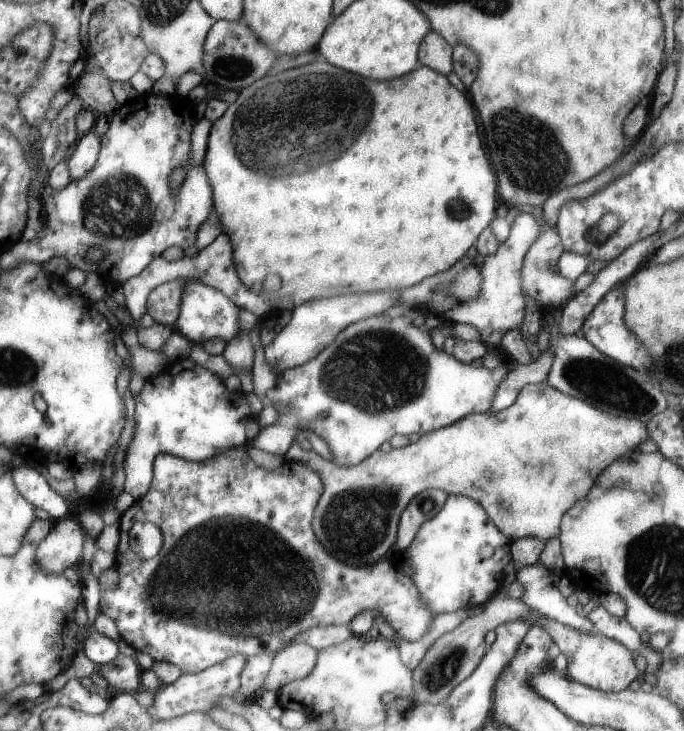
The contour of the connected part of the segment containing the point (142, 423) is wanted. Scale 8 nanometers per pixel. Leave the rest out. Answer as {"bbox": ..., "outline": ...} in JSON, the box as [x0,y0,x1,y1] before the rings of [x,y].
{"bbox":[124,358,254,500],"outline":[[[190,358],[172,361],[166,369],[144,383],[140,394],[135,398],[135,429],[132,440],[124,451],[124,486],[136,500],[148,492],[153,479],[153,461],[157,454],[170,453],[191,461],[208,460],[220,451],[234,447],[247,447],[246,422],[254,415],[244,392],[232,392],[224,380],[196,364]]]}

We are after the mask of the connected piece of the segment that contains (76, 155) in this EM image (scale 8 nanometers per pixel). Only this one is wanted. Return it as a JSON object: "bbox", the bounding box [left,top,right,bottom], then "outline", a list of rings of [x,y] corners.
{"bbox":[67,130,104,180],"outline":[[[92,130],[76,140],[74,148],[67,156],[74,180],[80,180],[97,166],[103,147],[103,136],[104,134]]]}

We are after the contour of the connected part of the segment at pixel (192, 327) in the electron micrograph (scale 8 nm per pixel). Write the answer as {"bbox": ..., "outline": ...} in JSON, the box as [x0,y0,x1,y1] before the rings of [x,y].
{"bbox":[174,281,239,345],"outline":[[[188,281],[181,292],[180,314],[174,324],[174,329],[186,337],[192,344],[201,345],[210,339],[224,339],[227,345],[229,340],[239,331],[237,328],[237,316],[239,307],[225,295],[211,285],[205,285],[202,281]]]}

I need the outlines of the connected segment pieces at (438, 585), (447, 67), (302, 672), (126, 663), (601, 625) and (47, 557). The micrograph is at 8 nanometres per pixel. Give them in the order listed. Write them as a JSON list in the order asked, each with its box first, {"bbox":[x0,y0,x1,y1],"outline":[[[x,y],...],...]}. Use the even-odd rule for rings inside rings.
[{"bbox":[394,495,510,614],"outline":[[[449,495],[442,510],[426,521],[414,540],[394,557],[395,565],[402,569],[417,586],[434,614],[451,613],[458,606],[470,605],[472,598],[482,590],[492,594],[504,584],[506,564],[510,558],[510,537],[494,524],[488,510],[477,500],[464,495]],[[492,548],[488,566],[482,566],[482,550]]]},{"bbox":[419,30,454,77],"outline":[[[430,30],[421,42],[419,64],[426,65],[448,77],[454,70],[453,47],[441,33]]]},{"bbox":[264,641,317,691],"outline":[[[293,641],[273,656],[264,686],[268,691],[278,691],[284,685],[306,678],[315,667],[317,649],[307,642]]]},{"bbox":[98,653,145,694],"outline":[[[118,653],[113,661],[99,665],[98,674],[100,674],[100,682],[111,694],[124,691],[138,693],[145,685],[140,678],[141,670],[134,656],[130,658]]]},{"bbox":[590,605,643,650],"outline":[[[598,605],[590,614],[594,624],[594,633],[620,641],[626,648],[639,650],[643,645],[638,632],[625,617],[612,616],[604,607]]]},{"bbox":[38,516,86,573],"outline":[[[72,516],[65,517],[57,522],[49,538],[38,549],[39,563],[49,573],[63,573],[78,566],[84,540],[86,537],[80,524]]]}]

